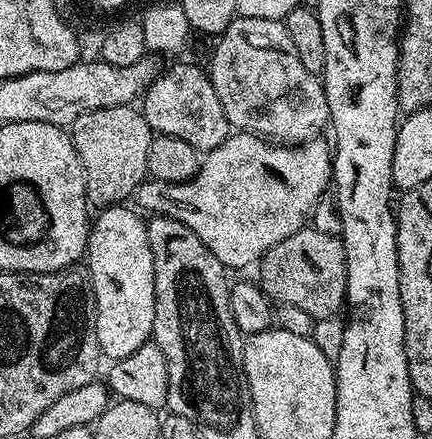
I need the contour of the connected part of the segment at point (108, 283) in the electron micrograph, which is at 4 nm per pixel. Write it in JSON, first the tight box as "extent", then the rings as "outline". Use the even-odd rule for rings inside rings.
{"extent":[87,205,155,361],"outline":[[[109,205],[98,210],[101,211],[98,215],[96,212],[87,248],[87,266],[97,310],[95,333],[101,354],[109,361],[128,357],[139,345],[150,342],[155,325],[155,261],[149,228],[132,206],[125,206],[129,205]]]}

